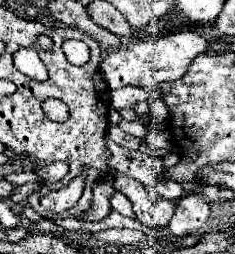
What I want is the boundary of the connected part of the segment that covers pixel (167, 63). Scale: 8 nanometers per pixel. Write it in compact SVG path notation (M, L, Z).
M175 31L159 39L137 39L129 45L123 43L117 49L111 49L101 61L101 73L109 85L109 89L121 89L125 85L141 87L149 93L155 93L163 83L171 83L185 75L185 69L193 63L193 59L201 53L209 51L209 41L197 31Z

